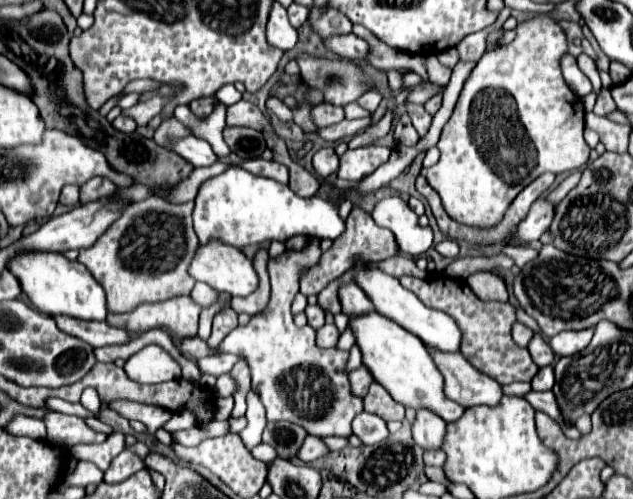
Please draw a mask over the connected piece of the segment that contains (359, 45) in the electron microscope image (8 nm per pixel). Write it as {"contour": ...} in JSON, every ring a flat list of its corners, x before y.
{"contour":[[348,33,348,35,336,35,336,37,330,37,328,41,324,41,324,45,334,51,336,55,340,57,346,57,346,59,352,59,352,61,364,61,370,53,370,45,356,37,354,33]]}

